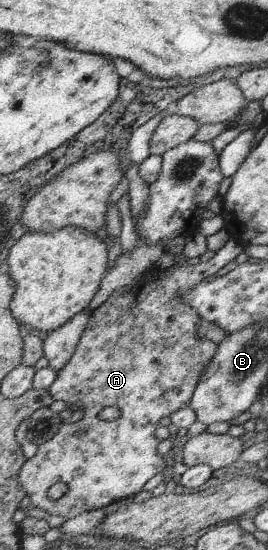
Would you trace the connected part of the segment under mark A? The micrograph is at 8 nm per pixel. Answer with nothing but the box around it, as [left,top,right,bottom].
[19,236,243,519]

